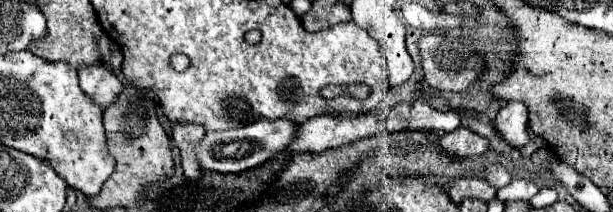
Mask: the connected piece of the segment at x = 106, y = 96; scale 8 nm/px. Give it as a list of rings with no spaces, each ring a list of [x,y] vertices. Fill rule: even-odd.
[[[106,63],[96,65],[84,65],[78,69],[80,75],[80,87],[82,91],[102,109],[108,107],[116,95],[122,91],[122,81],[116,73],[112,73]]]

